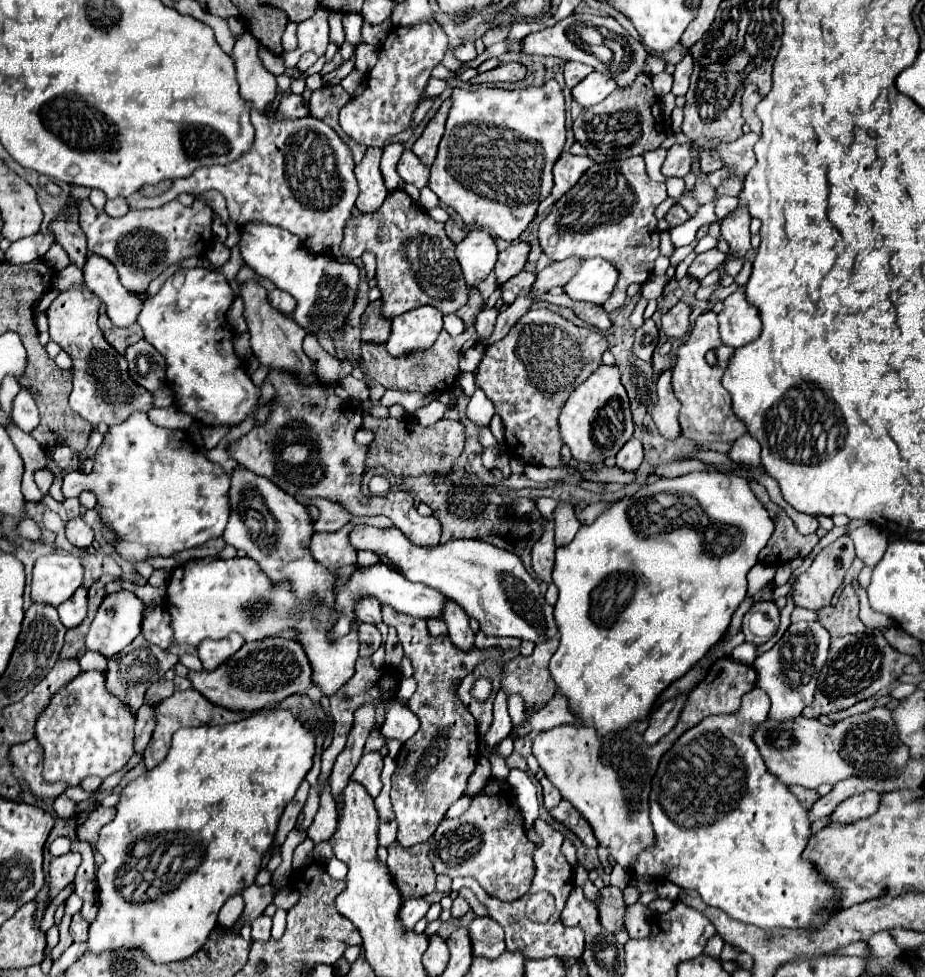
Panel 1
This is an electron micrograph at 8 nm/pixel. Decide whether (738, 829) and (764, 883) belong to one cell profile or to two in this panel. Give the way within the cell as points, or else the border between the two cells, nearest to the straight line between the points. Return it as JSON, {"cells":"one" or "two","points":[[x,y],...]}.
{"cells":"one","points":[[726,839],[735,860]]}

